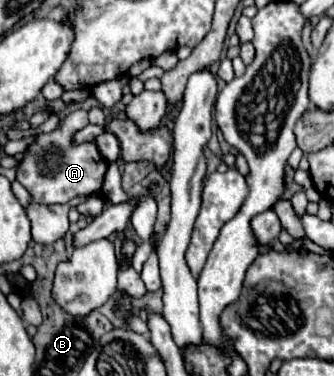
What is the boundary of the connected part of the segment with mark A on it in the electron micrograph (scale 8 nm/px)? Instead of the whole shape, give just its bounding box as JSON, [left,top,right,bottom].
[17,109,107,203]

